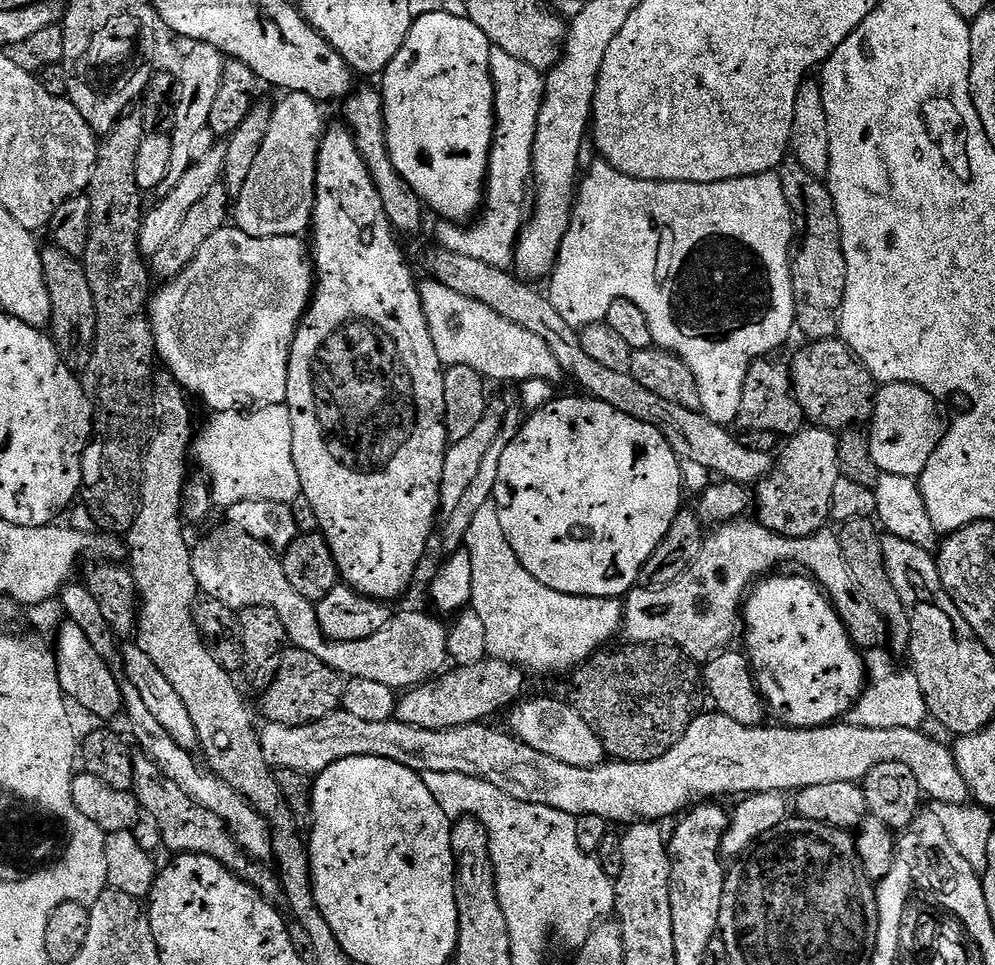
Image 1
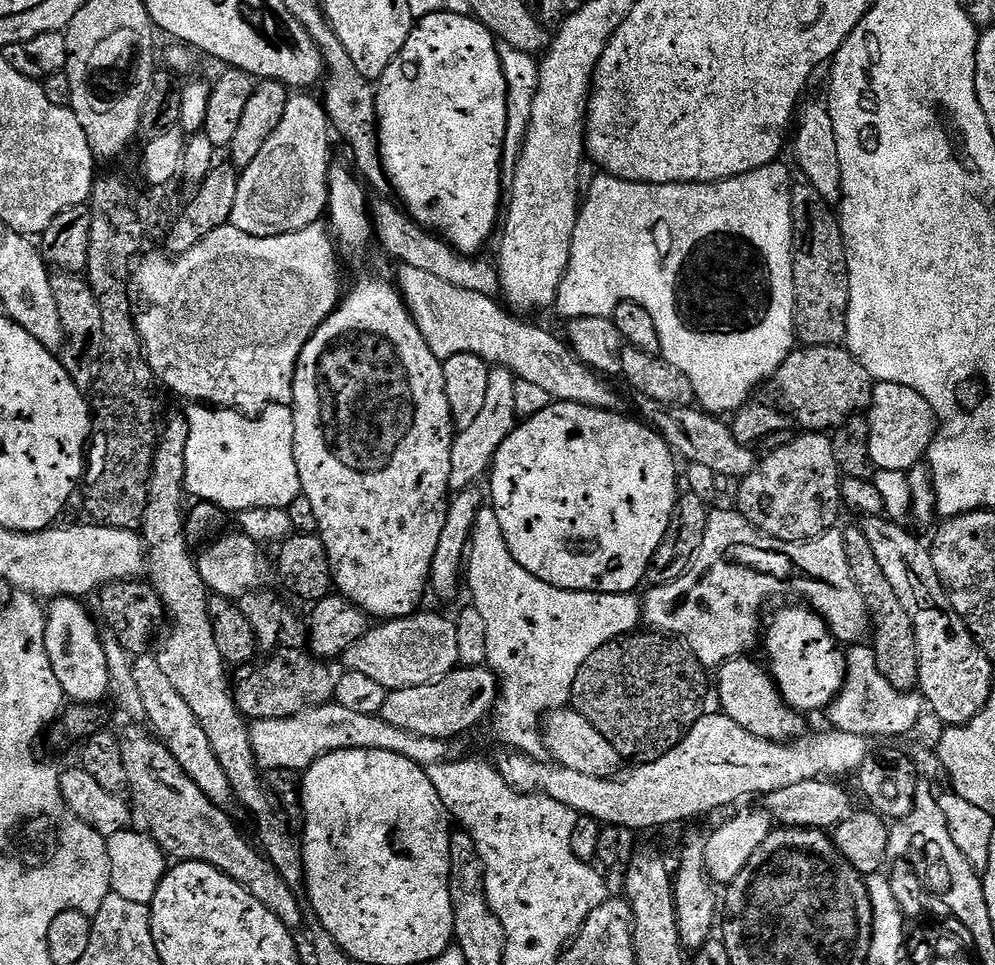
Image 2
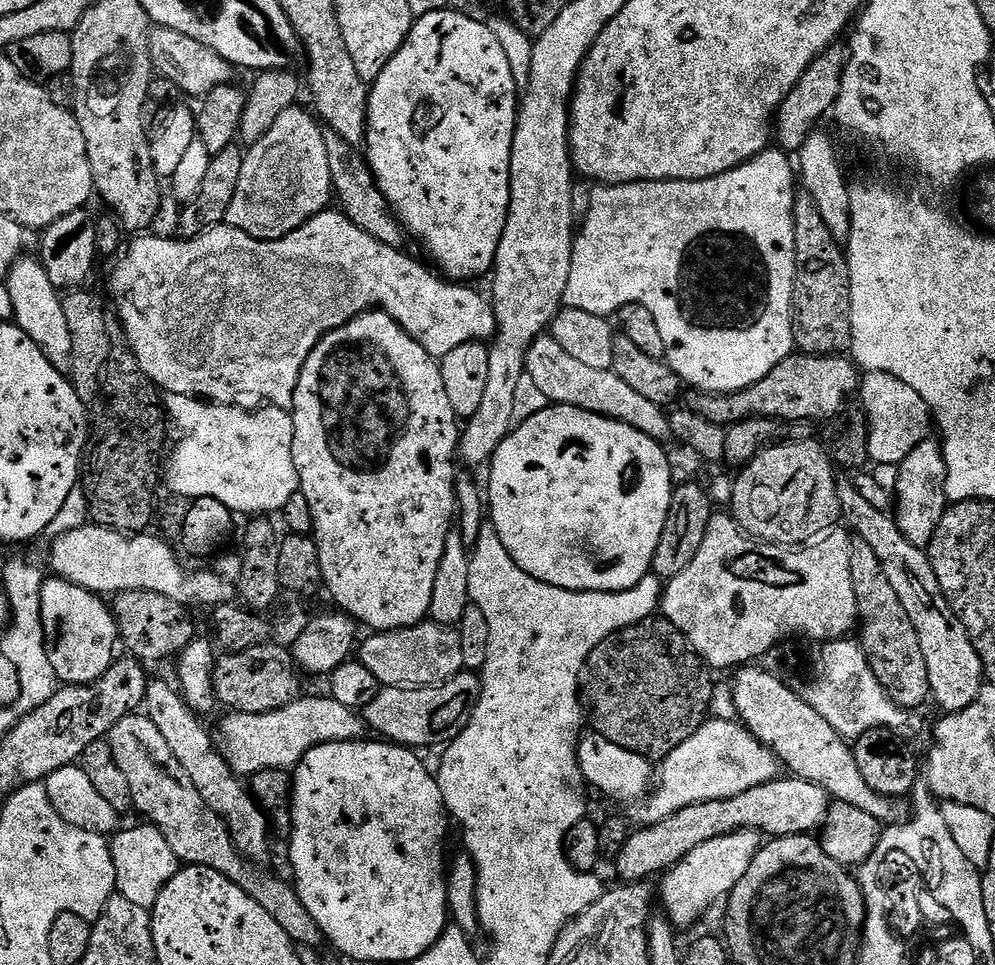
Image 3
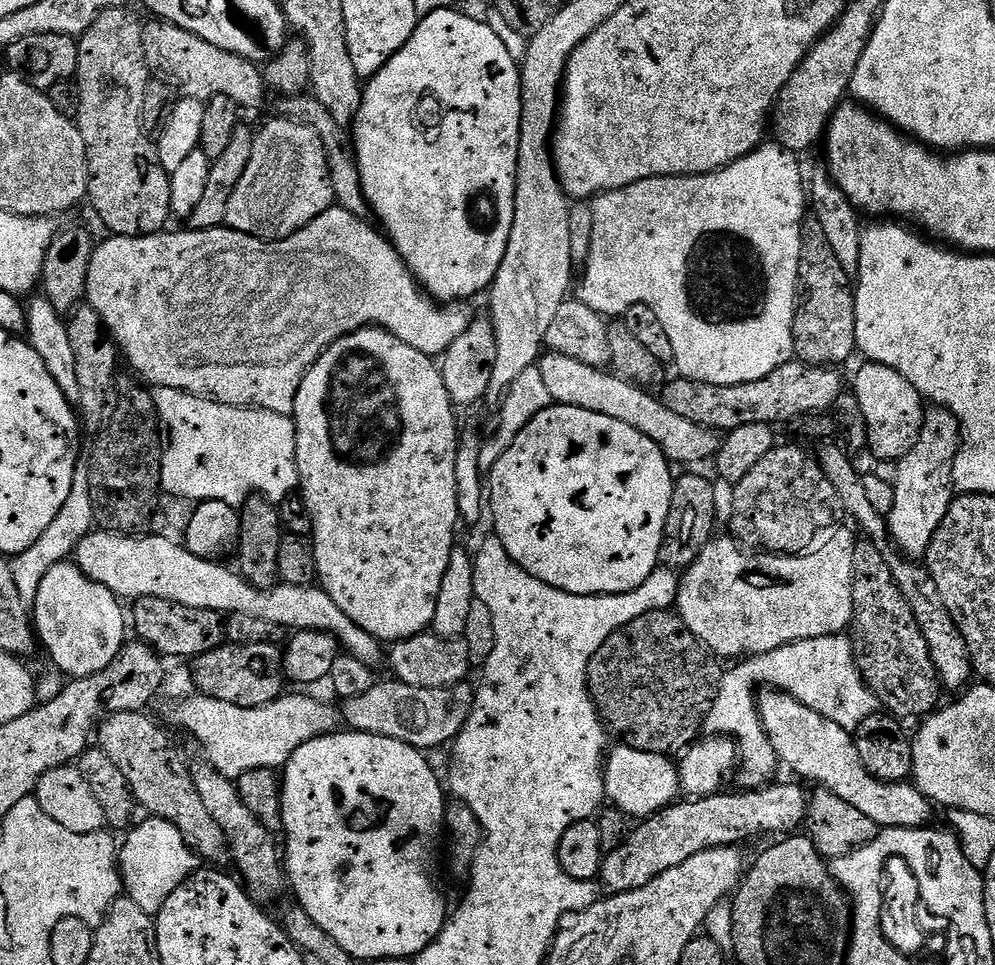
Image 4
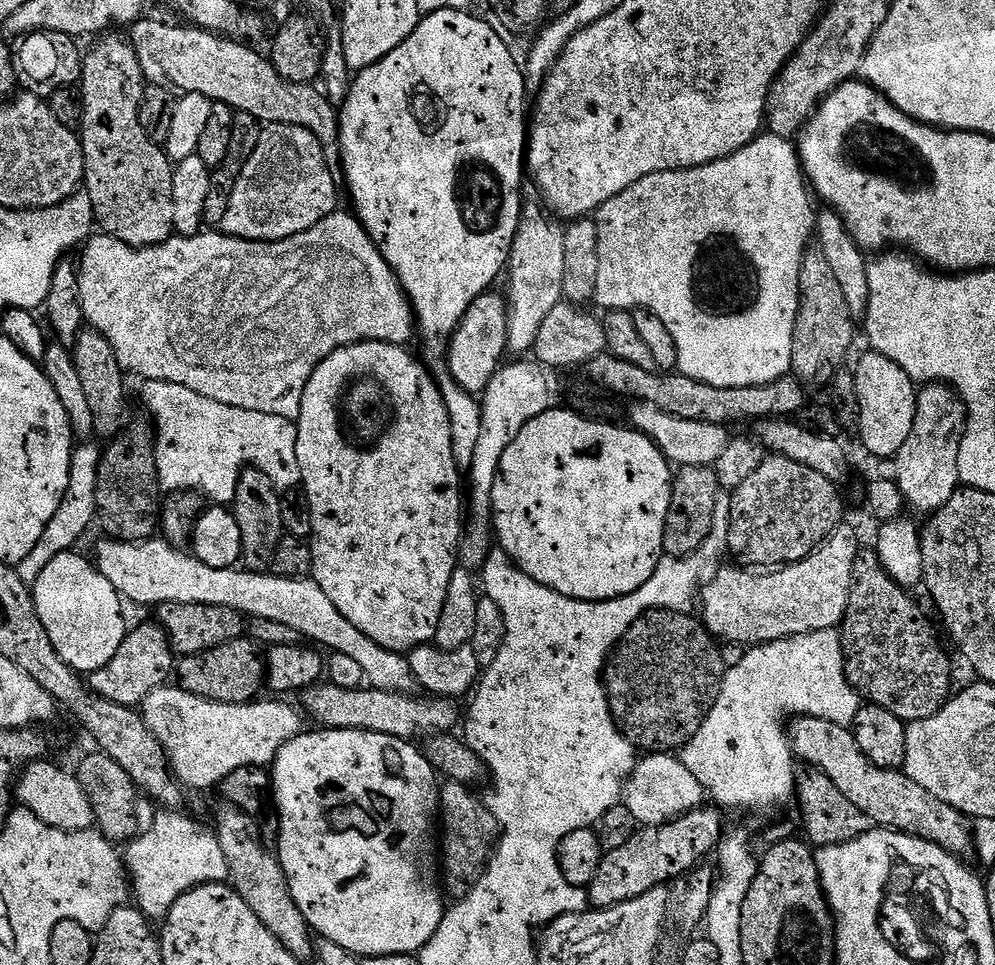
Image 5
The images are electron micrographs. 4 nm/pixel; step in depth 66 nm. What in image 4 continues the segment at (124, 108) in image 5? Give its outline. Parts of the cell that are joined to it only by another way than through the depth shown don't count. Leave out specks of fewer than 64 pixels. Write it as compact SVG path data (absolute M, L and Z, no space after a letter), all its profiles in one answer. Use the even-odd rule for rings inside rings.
M111 8L100 13L96 17L96 21L90 25L79 37L78 43L78 66L76 67L76 75L74 83L76 89L80 91L80 109L74 117L76 125L80 127L82 134L82 142L86 142L86 154L88 155L88 195L87 199L92 200L92 208L100 215L100 220L109 229L107 230L113 236L149 236L155 232L165 231L169 227L168 218L173 215L171 208L171 178L170 173L160 165L160 159L156 153L156 145L153 137L144 133L144 128L140 124L140 107L142 106L142 98L146 94L146 86L150 82L150 69L146 62L146 50L144 49L144 24L142 20L132 13L128 8Z

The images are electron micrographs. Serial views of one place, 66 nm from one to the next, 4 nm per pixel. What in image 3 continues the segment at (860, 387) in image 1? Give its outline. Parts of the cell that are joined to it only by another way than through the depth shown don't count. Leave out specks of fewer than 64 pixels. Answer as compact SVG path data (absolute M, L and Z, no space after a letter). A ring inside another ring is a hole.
M793 354L782 362L778 362L778 366L774 366L774 370L766 374L766 378L754 382L754 386L749 388L723 394L689 391L686 408L687 411L706 418L706 422L714 422L714 426L725 430L743 420L757 418L777 422L789 420L827 422L839 417L845 411L849 403L847 400L857 395L861 379L857 365L847 355Z

